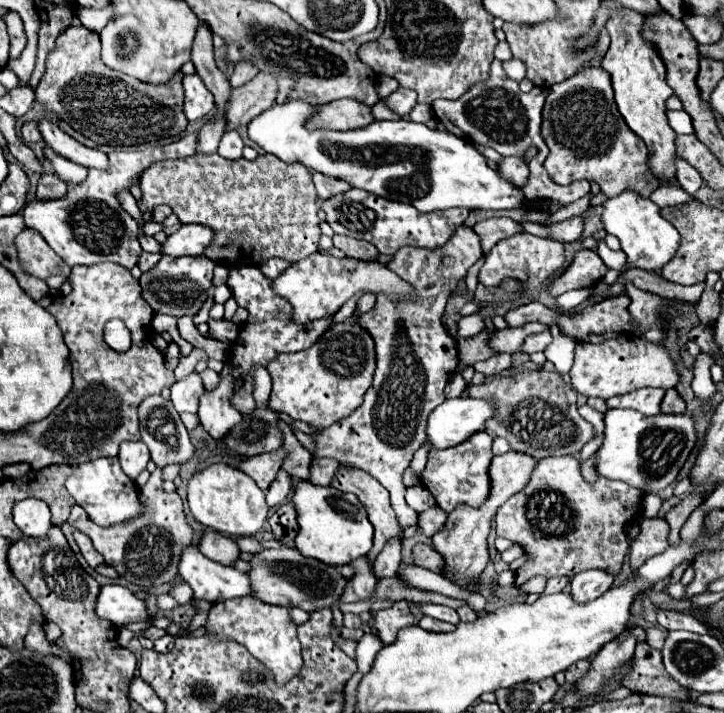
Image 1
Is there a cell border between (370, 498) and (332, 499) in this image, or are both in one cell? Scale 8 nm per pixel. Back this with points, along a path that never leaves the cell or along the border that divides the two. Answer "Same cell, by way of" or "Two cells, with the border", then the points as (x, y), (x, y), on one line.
Two cells, with the border (330, 487), (336, 488), (341, 492), (355, 494), (359, 502), (365, 507), (369, 522), (374, 526), (373, 547), (369, 550), (366, 557)

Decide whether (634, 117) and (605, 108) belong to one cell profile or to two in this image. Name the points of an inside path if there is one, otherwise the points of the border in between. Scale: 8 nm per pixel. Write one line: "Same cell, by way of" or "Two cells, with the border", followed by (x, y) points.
Two cells, with the border (602, 67), (611, 76), (614, 99), (623, 120), (625, 120), (625, 124), (645, 143), (646, 149), (649, 151), (649, 170), (662, 183)

